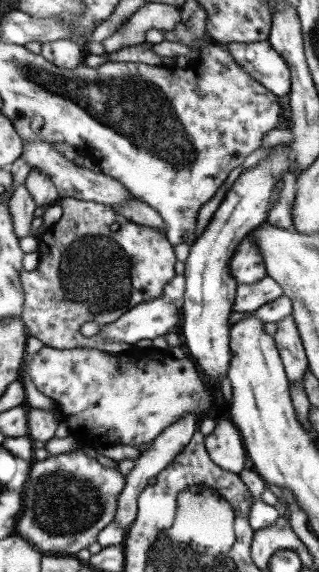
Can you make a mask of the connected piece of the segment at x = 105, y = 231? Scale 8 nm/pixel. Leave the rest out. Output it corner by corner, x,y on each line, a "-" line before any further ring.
62,198
56,201
61,208
61,216
56,220
53,225
46,226
45,229
36,238
38,254
38,265
32,272
20,272
19,280
21,283
22,291
24,293
24,302
22,302
22,312
20,312
20,319
24,324
25,331
30,340
36,340
41,345
53,347
56,349
69,349
75,347
96,347
98,343
92,337
84,337
80,334
80,325
86,321
95,321
98,325
110,323
114,321
120,314
126,313
130,308
154,299
162,295
162,287
172,279
175,275
174,264
175,254
172,250
172,244
168,243
165,233
160,232
158,228
148,227
132,223
127,220
123,215
118,215
116,211
112,211
110,207
98,203
81,201
78,199

